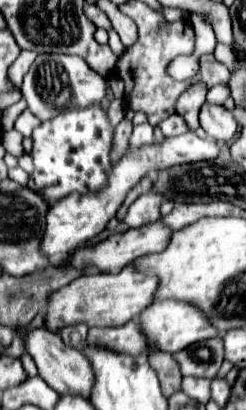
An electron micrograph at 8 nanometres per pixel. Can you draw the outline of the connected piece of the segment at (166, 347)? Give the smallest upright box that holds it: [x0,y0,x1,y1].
[139,299,219,353]

